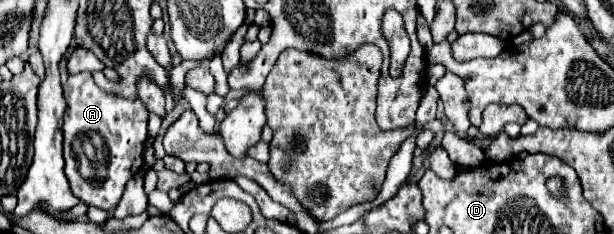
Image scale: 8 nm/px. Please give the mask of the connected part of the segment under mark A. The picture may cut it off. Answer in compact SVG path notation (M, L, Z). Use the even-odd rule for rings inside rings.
M90 72L74 74L64 84L66 112L64 112L64 172L70 182L72 192L88 206L112 212L122 194L126 182L140 172L144 166L144 144L146 144L146 126L148 112L140 100L126 100L114 94L100 90ZM82 160L94 162L100 166L106 164L106 180L86 180L80 174ZM106 160L106 162L102 162Z

